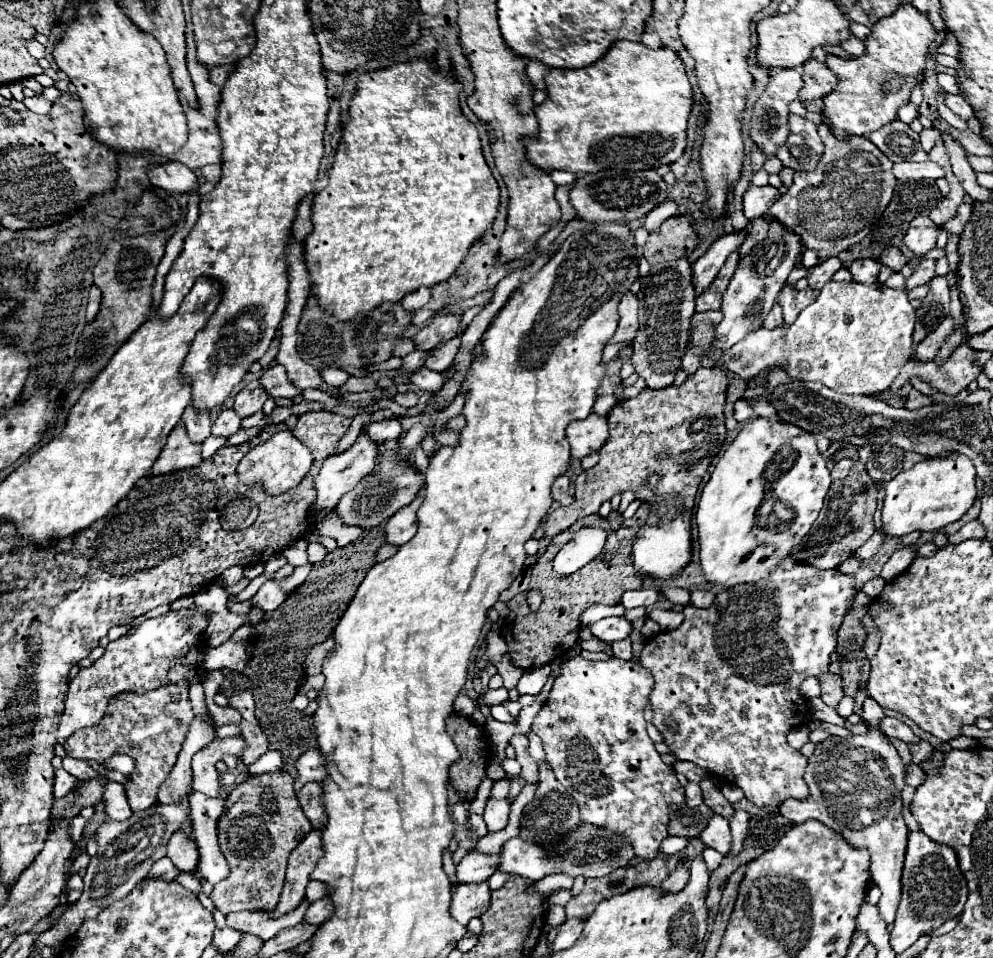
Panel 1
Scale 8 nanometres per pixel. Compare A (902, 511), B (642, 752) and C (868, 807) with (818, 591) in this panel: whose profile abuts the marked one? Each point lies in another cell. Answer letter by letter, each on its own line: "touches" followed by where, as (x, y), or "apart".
A: apart
B: touches (651, 675)
C: touches (805, 783)

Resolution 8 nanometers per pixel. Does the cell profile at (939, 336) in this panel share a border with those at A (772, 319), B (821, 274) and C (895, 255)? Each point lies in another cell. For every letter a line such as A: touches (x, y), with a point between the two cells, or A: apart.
A: apart
B: apart
C: apart

